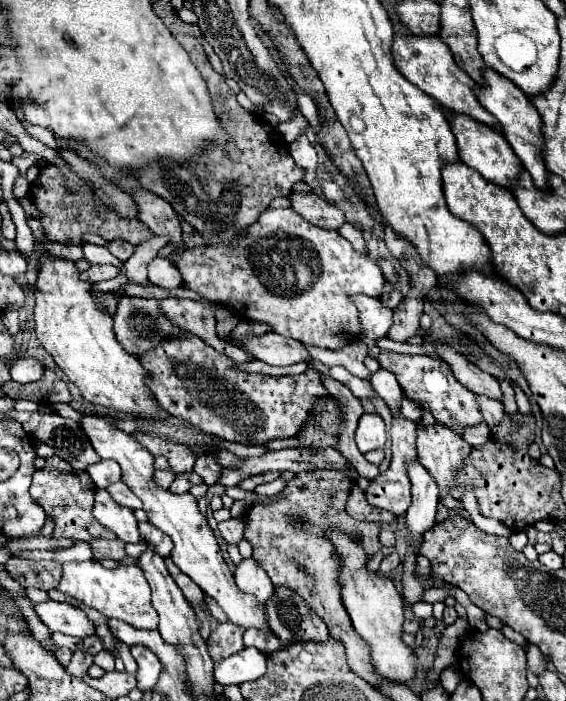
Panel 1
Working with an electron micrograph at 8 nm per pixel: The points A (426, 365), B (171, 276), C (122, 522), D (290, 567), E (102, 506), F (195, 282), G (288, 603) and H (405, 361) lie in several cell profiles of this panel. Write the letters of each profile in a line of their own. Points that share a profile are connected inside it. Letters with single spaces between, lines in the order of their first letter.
A H
B
C E
D
F
G

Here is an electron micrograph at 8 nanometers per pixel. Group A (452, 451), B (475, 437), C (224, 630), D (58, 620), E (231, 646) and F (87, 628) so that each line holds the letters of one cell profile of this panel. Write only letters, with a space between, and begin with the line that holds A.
A
B
C E
D F

